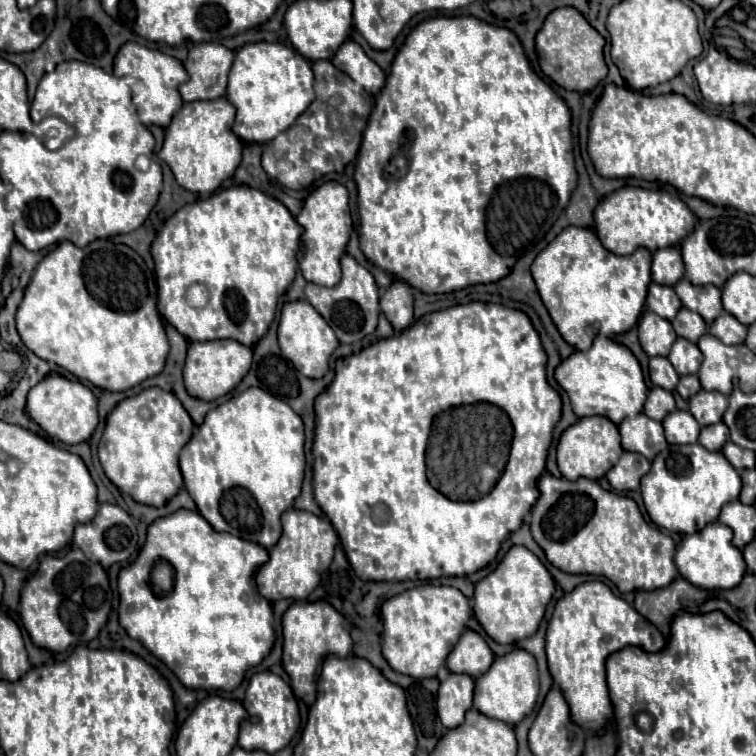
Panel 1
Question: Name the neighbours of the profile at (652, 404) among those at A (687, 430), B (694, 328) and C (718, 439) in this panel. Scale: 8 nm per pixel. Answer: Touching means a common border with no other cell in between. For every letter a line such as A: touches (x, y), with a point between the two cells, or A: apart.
A: touches (668, 413)
B: apart
C: apart

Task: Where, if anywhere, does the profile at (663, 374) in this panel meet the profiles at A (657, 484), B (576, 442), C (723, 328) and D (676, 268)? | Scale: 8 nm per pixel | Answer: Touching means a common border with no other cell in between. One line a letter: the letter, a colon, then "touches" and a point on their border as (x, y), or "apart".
A: apart
B: apart
C: apart
D: apart

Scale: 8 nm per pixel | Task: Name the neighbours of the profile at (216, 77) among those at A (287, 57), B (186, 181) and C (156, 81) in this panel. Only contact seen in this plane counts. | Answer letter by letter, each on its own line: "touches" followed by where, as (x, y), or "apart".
A: touches (228, 73)
B: touches (203, 99)
C: touches (183, 82)

